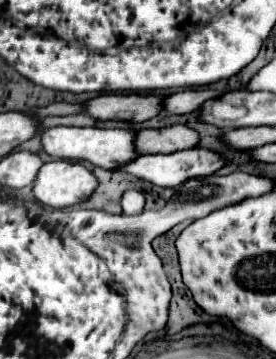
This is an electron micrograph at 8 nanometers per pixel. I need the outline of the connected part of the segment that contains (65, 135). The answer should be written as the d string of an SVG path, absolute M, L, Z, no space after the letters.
M57 126L57 128L47 128L41 134L41 146L43 150L57 158L57 160L71 160L71 162L89 162L93 166L101 166L101 168L119 168L127 162L131 162L133 158L137 158L135 150L133 150L133 140L135 140L135 132L131 130L101 130L101 128L65 128L65 126Z

